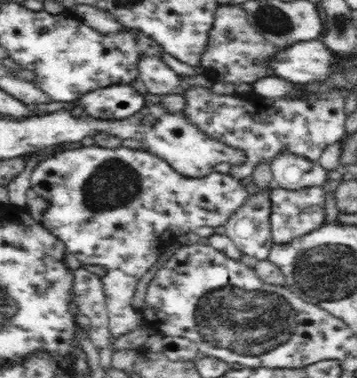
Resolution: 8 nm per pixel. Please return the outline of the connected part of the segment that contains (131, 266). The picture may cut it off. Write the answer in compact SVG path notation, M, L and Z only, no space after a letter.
M91 145L59 150L36 165L31 174L30 186L39 198L49 203L43 211L41 223L63 242L66 252L74 254L80 264L97 264L106 268L106 275L101 278L101 282L106 296L108 329L113 339L146 325L142 311L137 312L131 305L133 293L141 276L164 251L163 246L172 244L173 236L193 232L201 226L223 226L248 199L245 186L229 173L213 171L201 178L187 178L149 151L122 145L114 149Z

